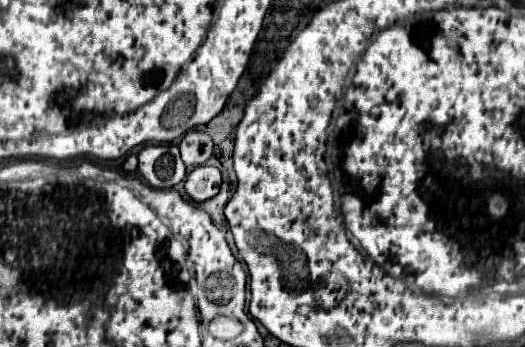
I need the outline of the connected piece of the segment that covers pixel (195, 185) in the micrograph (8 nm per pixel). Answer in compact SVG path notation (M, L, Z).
M197 166L185 180L185 190L193 202L205 202L219 192L221 172L215 166Z

